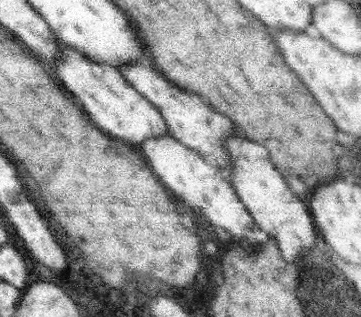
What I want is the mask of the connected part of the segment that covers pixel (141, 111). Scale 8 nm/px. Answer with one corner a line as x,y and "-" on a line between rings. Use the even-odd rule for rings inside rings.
59,38
61,45
61,58
52,66
61,77
61,82
81,100
85,112
93,116
93,122
103,130
115,136
118,140
141,146
152,139
161,139
170,136
169,127
165,117
148,99
144,97
128,80
123,73
113,66
93,62
77,52
73,46
65,44

